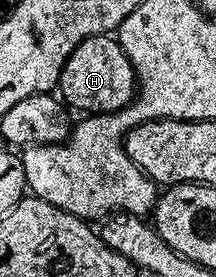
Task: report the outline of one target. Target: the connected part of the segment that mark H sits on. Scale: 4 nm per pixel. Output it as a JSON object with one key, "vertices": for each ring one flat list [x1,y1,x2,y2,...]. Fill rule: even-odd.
{"vertices":[[104,35,88,37,79,43,70,53,61,71,59,82,59,96,70,110,85,109,86,114,112,113,125,108,135,96,135,78,133,64,127,59,127,55,121,50,121,45,112,36]]}

